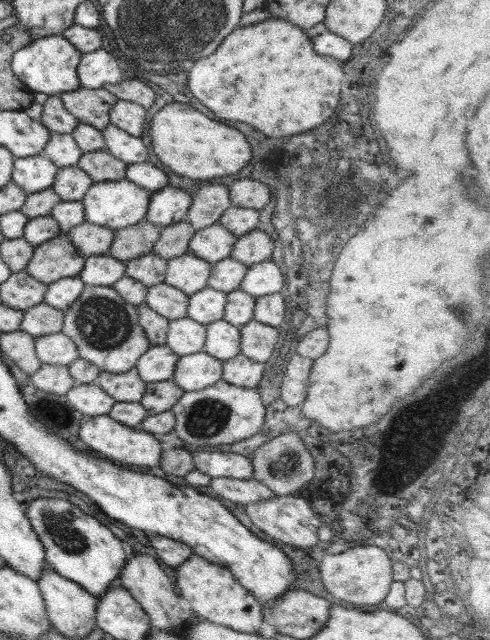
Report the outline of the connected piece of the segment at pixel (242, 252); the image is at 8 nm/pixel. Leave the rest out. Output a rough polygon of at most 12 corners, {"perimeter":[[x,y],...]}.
{"perimeter":[[255,229],[237,238],[230,257],[250,267],[269,261],[274,242]]}

